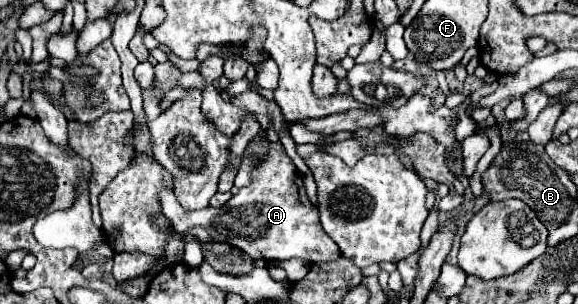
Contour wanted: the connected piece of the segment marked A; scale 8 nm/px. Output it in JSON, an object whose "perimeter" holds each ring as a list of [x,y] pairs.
{"perimeter":[[[272,144],[270,156],[252,172],[252,182],[234,194],[224,206],[186,210],[178,204],[172,190],[164,190],[160,194],[160,204],[162,214],[170,220],[176,232],[186,234],[188,230],[202,226],[214,242],[226,242],[258,260],[282,262],[300,258],[306,262],[330,262],[340,256],[338,244],[334,244],[334,240],[330,240],[322,230],[318,210],[310,204],[296,166],[284,154],[280,144]]]}

